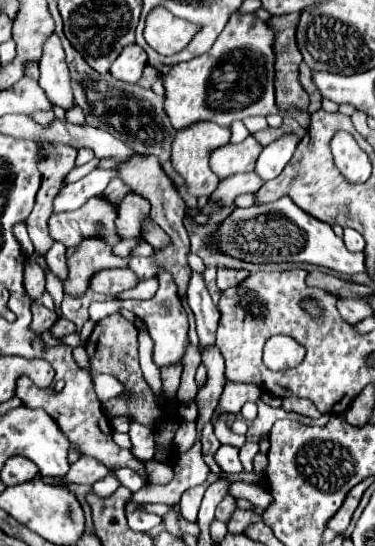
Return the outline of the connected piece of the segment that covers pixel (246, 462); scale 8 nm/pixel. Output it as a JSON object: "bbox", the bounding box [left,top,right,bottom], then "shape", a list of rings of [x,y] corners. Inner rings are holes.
{"bbox":[240,442,258,472],"shape":[[[246,442],[246,444],[240,448],[240,460],[242,460],[244,472],[252,472],[252,460],[254,460],[256,454],[258,454],[258,444]]]}

